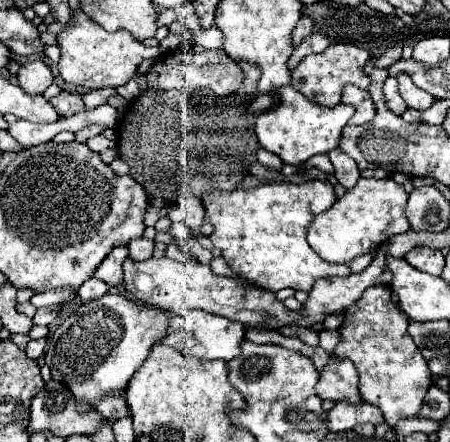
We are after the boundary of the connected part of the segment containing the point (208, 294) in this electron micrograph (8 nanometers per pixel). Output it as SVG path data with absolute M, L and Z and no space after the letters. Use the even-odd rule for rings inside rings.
M167 256L163 258L151 258L151 260L143 260L143 262L135 262L131 258L127 258L123 262L123 286L127 288L127 292L131 292L139 302L149 304L149 306L159 306L165 308L175 315L182 315L185 310L191 308L201 308L205 312L211 314L219 314L225 316L229 320L241 322L245 326L269 326L269 320L263 318L259 312L251 312L245 306L245 294L247 294L247 286L243 286L243 280L237 278L223 278L217 276L209 270L209 266L203 264L189 264L189 262L179 262L179 260L171 260Z

